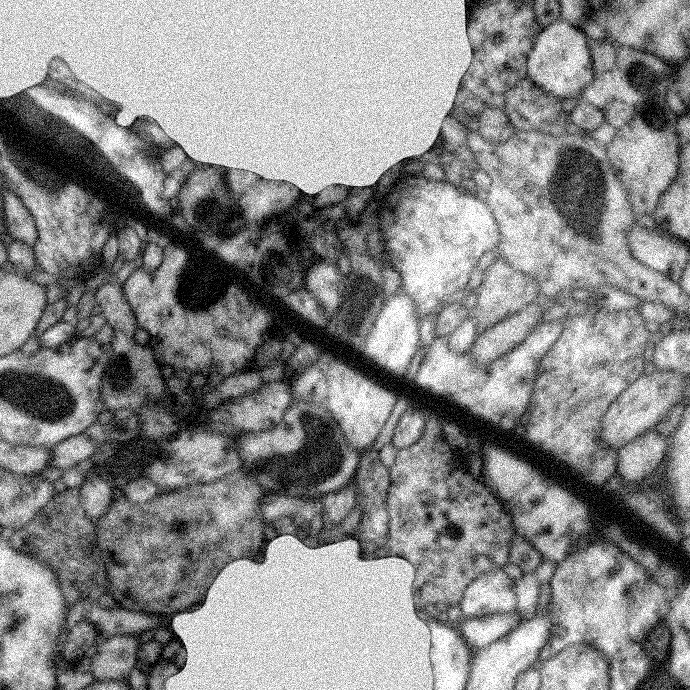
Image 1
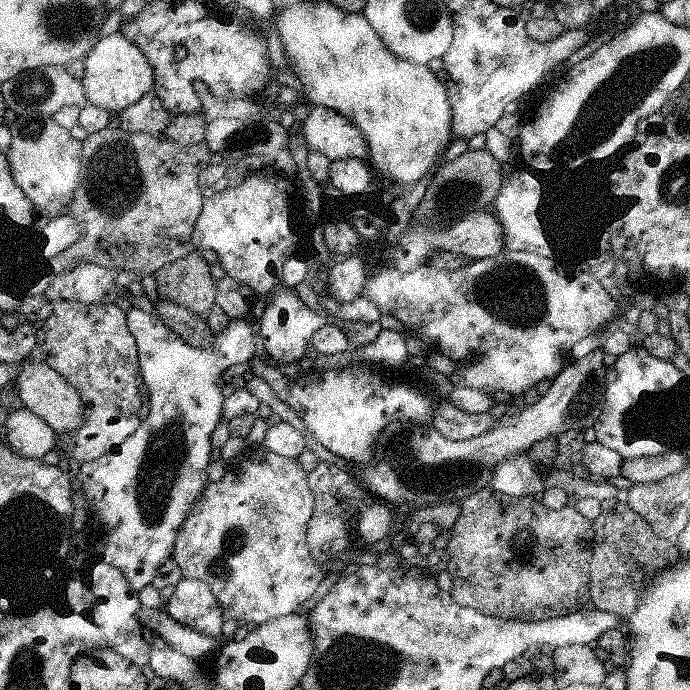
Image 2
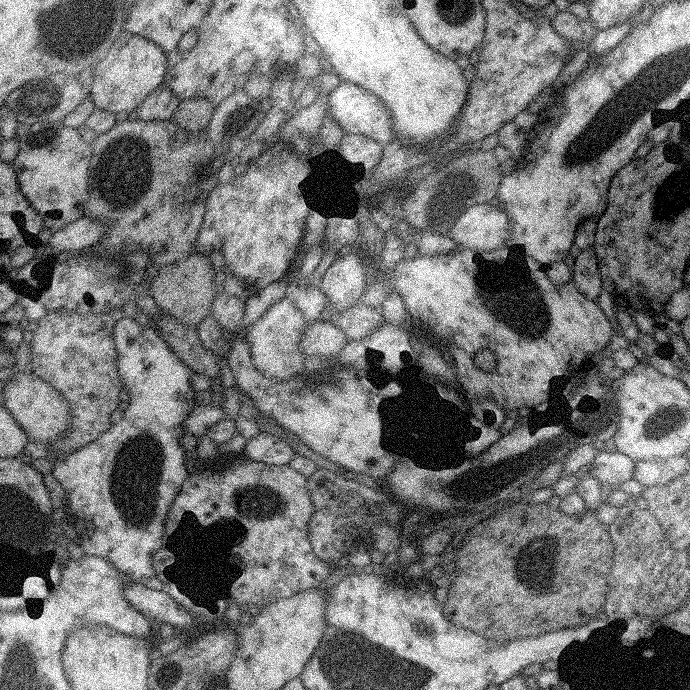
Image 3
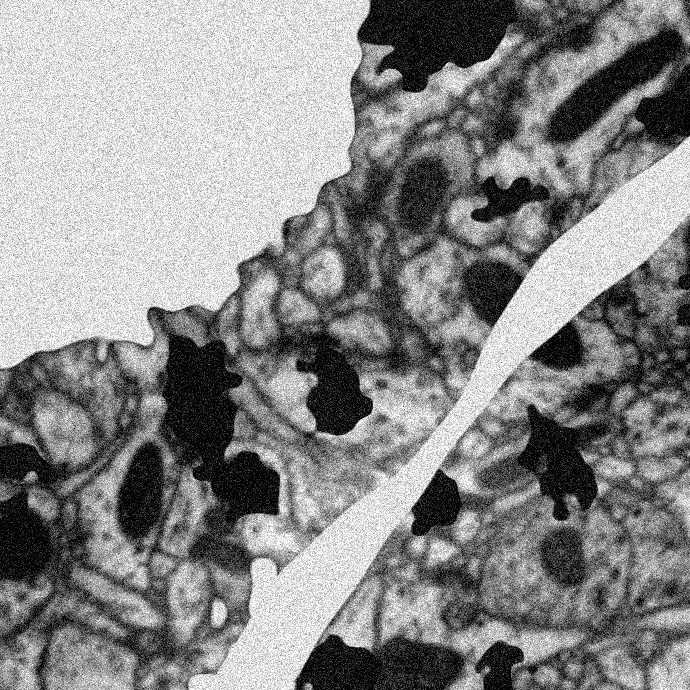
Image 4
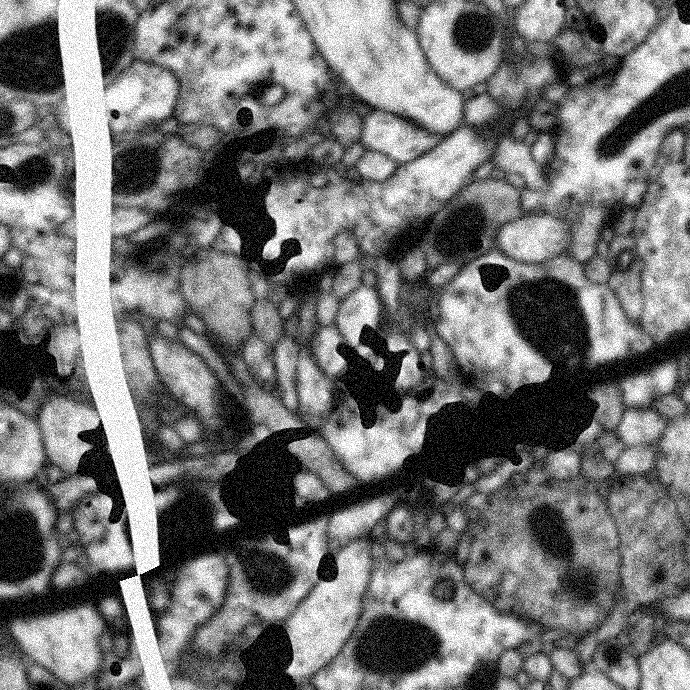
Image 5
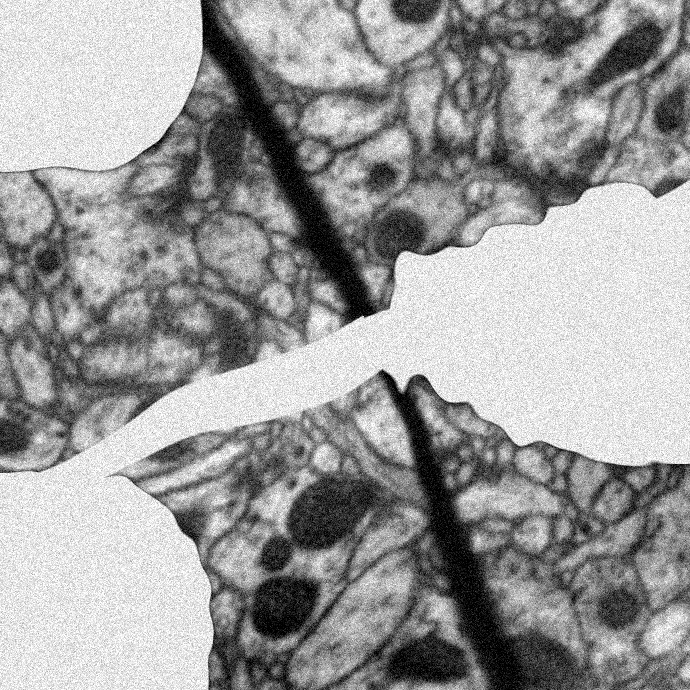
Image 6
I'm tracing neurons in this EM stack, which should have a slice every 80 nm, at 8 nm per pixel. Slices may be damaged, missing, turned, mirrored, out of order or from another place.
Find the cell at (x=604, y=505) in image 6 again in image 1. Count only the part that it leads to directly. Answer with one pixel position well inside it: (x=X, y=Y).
(x=16, y=459)

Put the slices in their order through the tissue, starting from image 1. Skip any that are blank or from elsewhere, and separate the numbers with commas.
1, 2, 3, 4, 5, 6

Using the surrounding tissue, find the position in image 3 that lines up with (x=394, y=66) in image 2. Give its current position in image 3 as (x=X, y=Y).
(x=421, y=55)

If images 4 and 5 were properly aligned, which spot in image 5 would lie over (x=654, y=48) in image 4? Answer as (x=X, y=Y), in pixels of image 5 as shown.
(x=685, y=82)

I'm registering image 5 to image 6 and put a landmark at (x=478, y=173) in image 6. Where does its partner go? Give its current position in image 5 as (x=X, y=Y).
(x=532, y=185)

